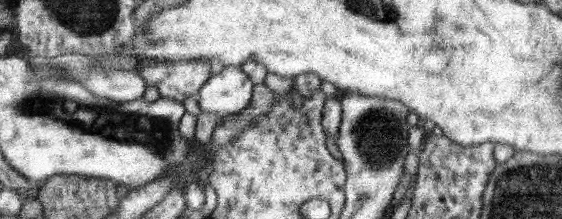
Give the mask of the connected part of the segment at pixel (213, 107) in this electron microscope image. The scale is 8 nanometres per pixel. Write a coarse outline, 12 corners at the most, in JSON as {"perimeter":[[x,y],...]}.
{"perimeter":[[225,67],[199,89],[201,113],[227,117],[249,107],[253,83]]}

